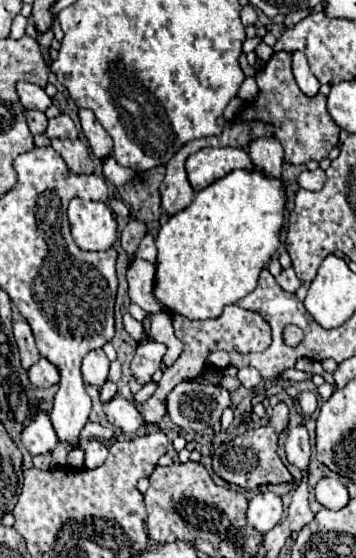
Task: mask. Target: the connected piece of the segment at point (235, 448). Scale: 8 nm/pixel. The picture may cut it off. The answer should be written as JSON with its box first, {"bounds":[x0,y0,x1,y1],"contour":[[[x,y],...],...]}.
{"bounds":[212,402,292,490],"contour":[[[284,402],[274,406],[274,412],[268,420],[266,426],[260,428],[248,428],[246,432],[238,434],[234,440],[222,444],[220,448],[214,450],[212,454],[212,466],[220,478],[224,478],[230,484],[236,484],[244,490],[256,490],[258,486],[266,484],[282,484],[282,482],[292,482],[292,474],[288,468],[282,464],[280,456],[276,454],[278,448],[278,436],[282,430],[288,426],[288,406]]]}

